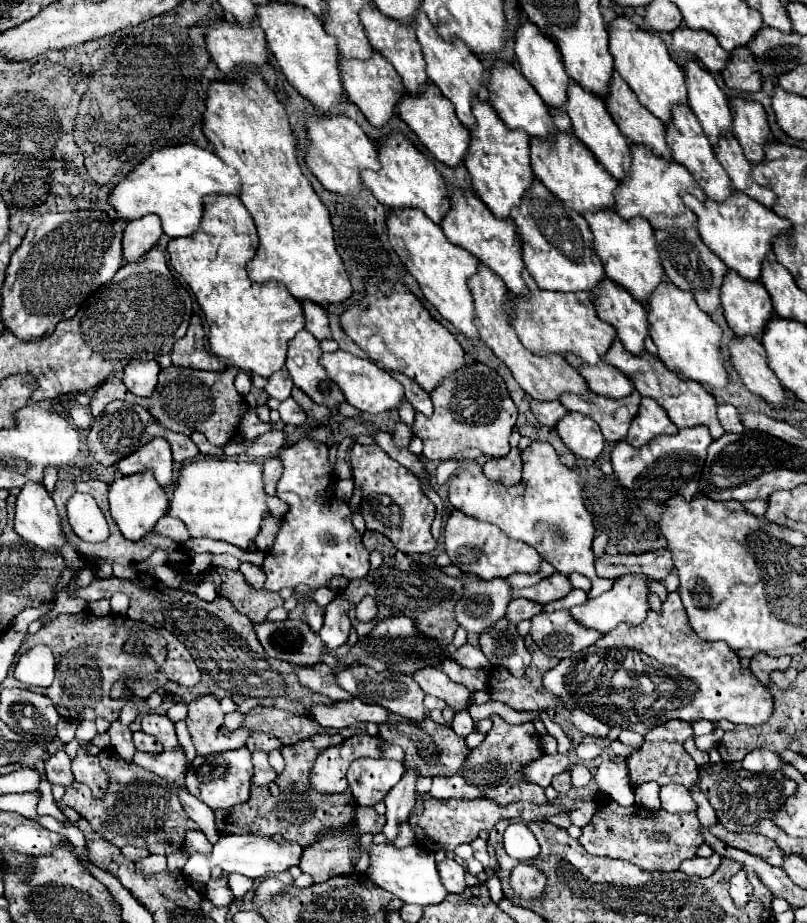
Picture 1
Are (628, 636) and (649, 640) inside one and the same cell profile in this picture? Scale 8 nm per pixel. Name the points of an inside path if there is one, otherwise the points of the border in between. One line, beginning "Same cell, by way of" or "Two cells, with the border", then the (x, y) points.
Same cell, by way of (639, 638)

